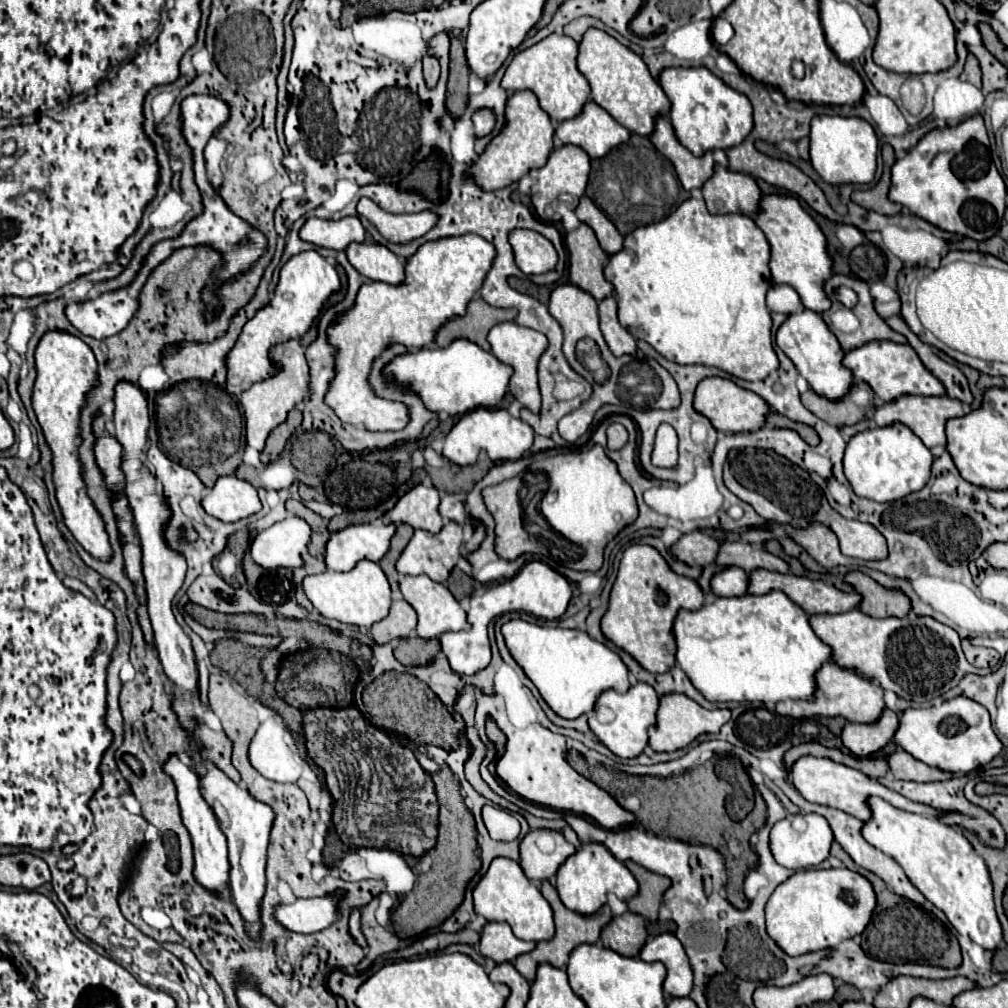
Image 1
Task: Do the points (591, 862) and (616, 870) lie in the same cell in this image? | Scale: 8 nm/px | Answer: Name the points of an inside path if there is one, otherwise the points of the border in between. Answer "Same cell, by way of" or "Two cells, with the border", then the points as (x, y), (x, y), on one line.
Same cell, by way of (604, 859)

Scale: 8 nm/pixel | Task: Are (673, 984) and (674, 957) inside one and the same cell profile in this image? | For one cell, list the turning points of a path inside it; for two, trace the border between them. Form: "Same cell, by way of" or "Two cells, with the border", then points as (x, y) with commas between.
Same cell, by way of (671, 971)

